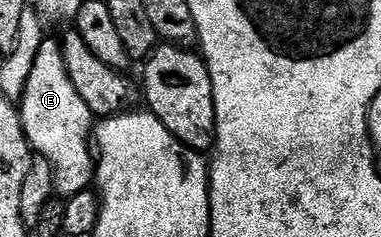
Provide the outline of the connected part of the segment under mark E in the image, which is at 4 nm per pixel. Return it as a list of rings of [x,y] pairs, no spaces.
[[[43,39],[36,62],[32,62],[32,74],[28,74],[28,86],[20,98],[20,111],[26,141],[54,167],[57,195],[69,198],[89,189],[96,180],[96,156],[92,151],[92,129],[96,120],[84,98],[76,94],[76,86],[72,86],[66,56],[57,39]]]

